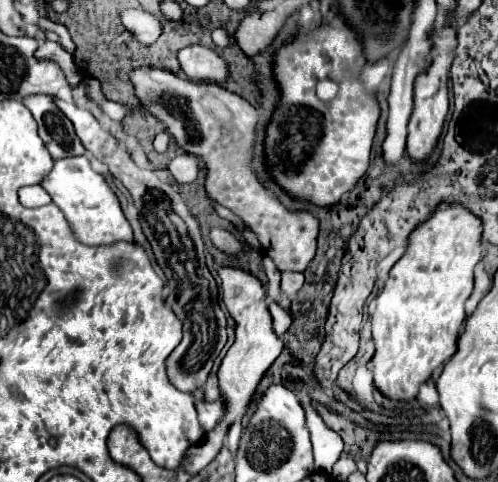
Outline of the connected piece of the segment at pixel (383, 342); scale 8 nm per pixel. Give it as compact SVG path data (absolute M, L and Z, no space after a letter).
M440 202L434 214L420 222L408 240L404 256L392 266L382 294L376 300L372 318L372 336L376 342L374 352L374 384L378 390L394 400L412 400L418 396L422 382L430 380L432 370L442 366L456 352L458 328L462 326L464 302L472 294L474 266L482 258L482 220L474 216L464 204Z

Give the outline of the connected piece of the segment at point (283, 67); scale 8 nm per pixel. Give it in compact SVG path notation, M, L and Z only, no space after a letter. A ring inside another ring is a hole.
M328 12L322 20L320 28L314 32L298 34L294 44L278 50L274 76L282 90L280 106L268 126L266 132L266 152L268 152L268 168L272 178L294 198L310 200L316 206L330 206L340 202L340 198L364 176L370 160L372 138L376 134L376 122L380 116L378 102L372 92L368 92L358 80L360 68L364 66L362 46L350 28L346 28L340 14ZM318 80L334 80L340 90L334 100L322 102L316 96Z

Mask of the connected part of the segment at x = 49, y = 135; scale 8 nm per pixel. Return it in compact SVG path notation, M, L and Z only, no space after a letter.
M28 96L24 102L34 114L40 128L38 134L54 160L84 154L84 150L66 150L66 116L54 104L54 96Z

